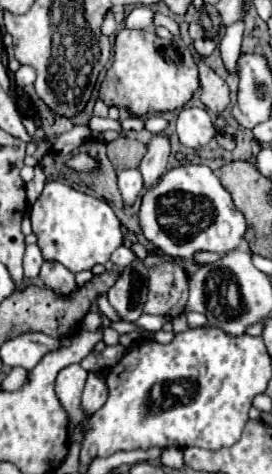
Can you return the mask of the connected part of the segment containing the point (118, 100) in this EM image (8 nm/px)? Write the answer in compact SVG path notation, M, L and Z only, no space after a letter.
M121 29L115 39L115 59L99 87L99 99L107 105L129 109L137 117L183 109L199 89L197 65L187 47L157 37L153 31Z

